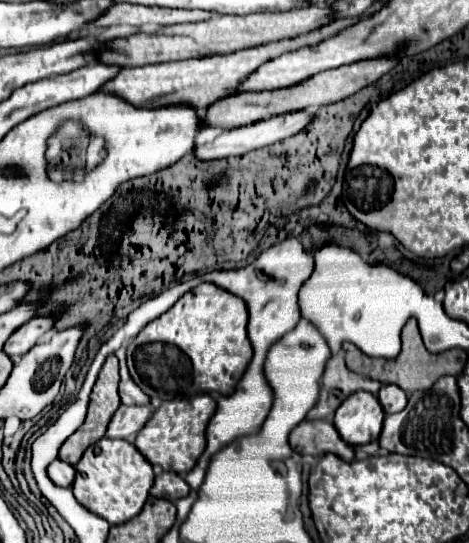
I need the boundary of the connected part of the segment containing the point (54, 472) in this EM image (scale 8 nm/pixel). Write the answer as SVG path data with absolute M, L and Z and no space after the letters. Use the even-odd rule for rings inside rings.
M60 459L52 461L48 467L48 477L58 485L58 487L70 487L76 477L76 469L70 463L64 463Z

